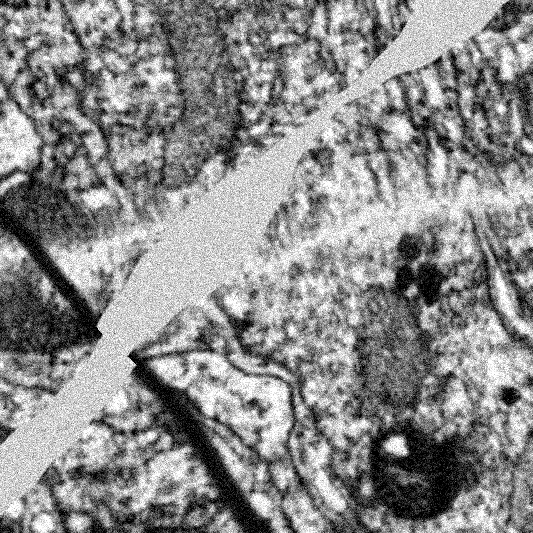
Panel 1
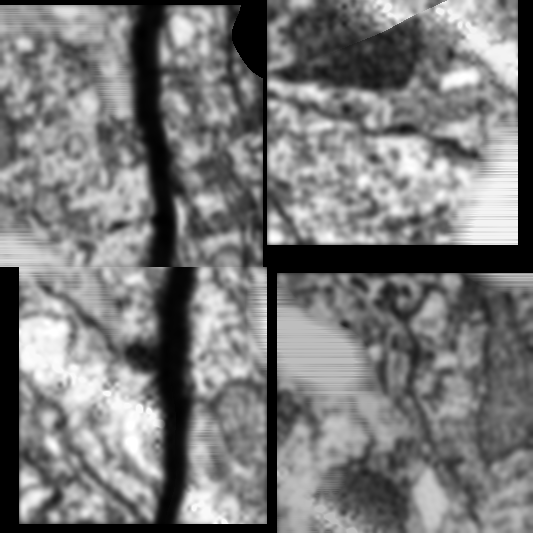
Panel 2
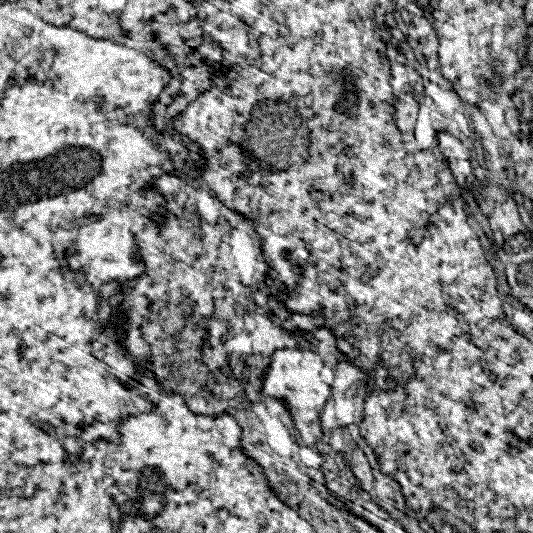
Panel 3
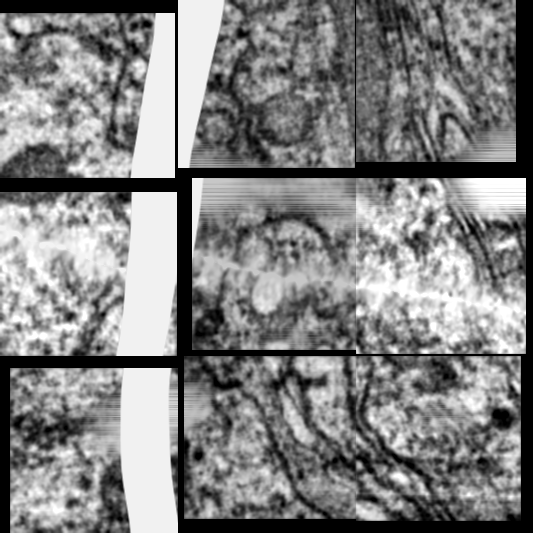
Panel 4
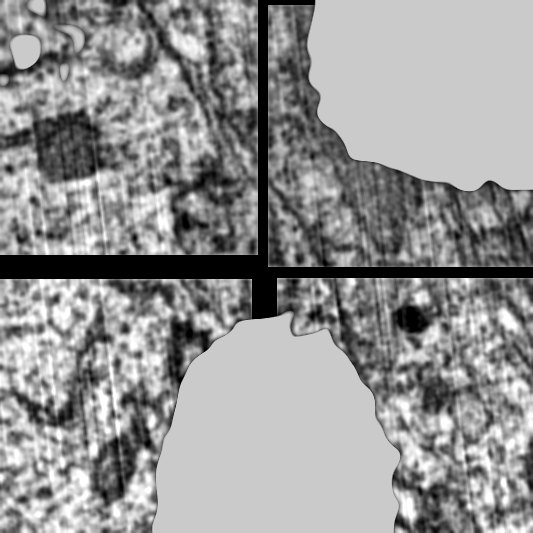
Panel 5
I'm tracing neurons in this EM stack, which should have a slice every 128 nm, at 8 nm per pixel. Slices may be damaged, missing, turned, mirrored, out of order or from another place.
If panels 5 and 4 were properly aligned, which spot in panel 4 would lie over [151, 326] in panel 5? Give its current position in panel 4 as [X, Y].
[216, 311]

